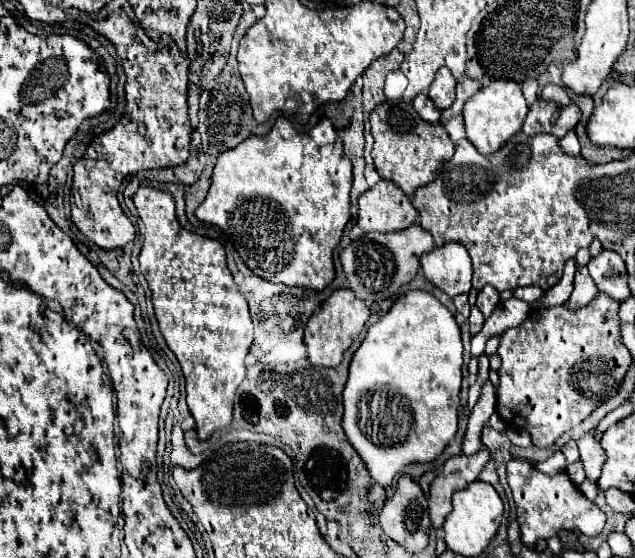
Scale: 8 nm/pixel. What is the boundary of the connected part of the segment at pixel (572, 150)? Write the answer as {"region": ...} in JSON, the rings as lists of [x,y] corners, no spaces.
{"region":[[[570,130],[564,138],[560,138],[560,148],[566,152],[566,154],[572,154],[572,156],[578,156],[580,154],[580,142],[578,142],[578,136],[574,130]]]}

